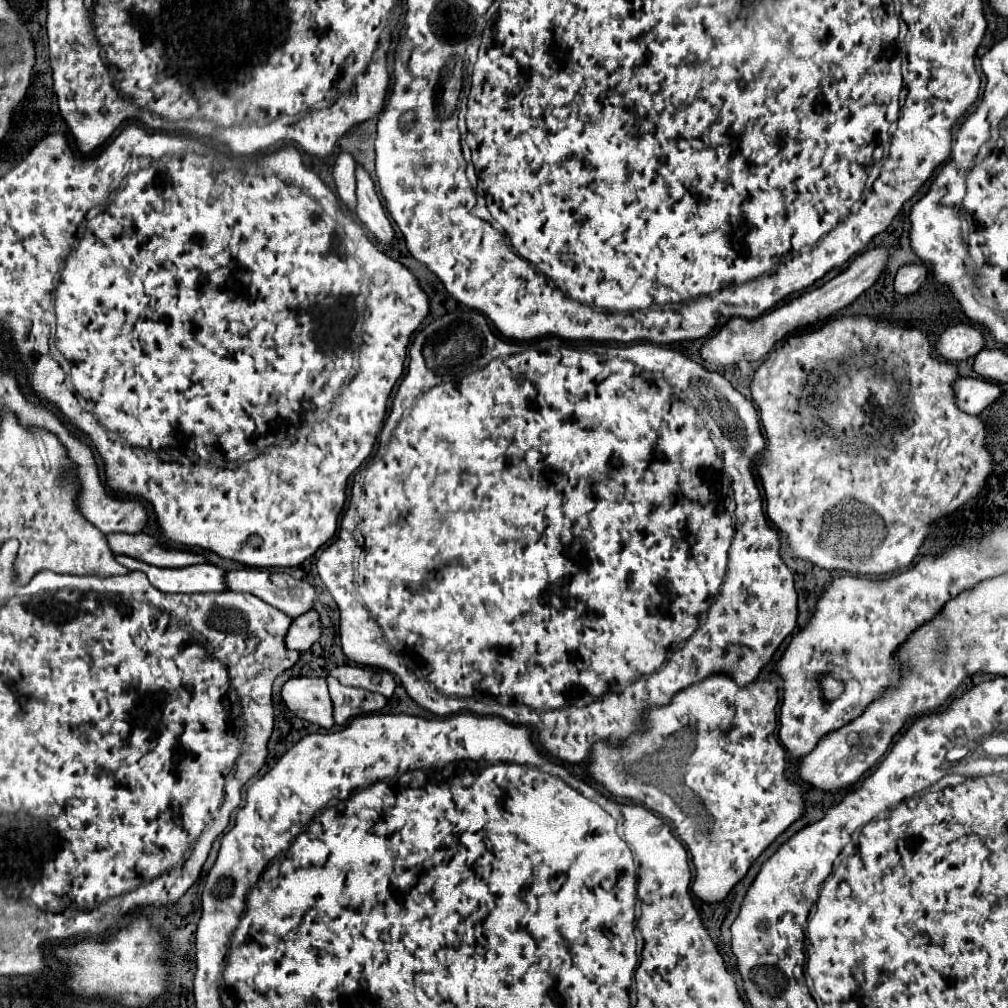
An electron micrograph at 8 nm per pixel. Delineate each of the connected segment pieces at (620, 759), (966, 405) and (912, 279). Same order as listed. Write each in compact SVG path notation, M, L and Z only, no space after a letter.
M714 676L710 680L702 680L689 686L688 688L678 692L670 704L661 707L648 709L649 712L644 713L644 732L638 732L634 736L628 738L628 742L622 748L610 748L606 742L598 742L598 746L594 746L592 750L592 760L590 764L590 776L599 783L593 783L593 788L597 790L597 795L602 795L608 799L618 799L620 802L625 803L628 800L636 800L636 802L644 802L650 806L652 812L668 818L670 822L674 822L674 828L680 836L680 840L688 846L690 854L692 854L692 862L696 866L696 878L692 884L692 890L698 898L706 900L706 902L720 902L728 896L728 892L744 878L746 870L750 868L750 864L760 856L794 822L802 816L804 812L804 800L802 800L802 790L800 786L788 782L786 778L786 752L784 748L776 740L776 706L778 704L778 691L777 685L772 680L756 680L750 686L740 688L732 678L726 676Z
M958 378L954 382L956 406L966 414L980 414L994 398L1002 394L998 384L982 382L982 378Z
M910 264L910 266L902 266L894 278L894 290L898 294L914 294L920 284L926 278L926 266L922 264Z

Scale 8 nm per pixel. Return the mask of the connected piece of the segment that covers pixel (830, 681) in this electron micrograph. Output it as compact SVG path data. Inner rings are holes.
M824 676L822 678L822 690L824 690L826 700L834 700L834 698L838 698L844 692L844 684L834 680L832 676Z

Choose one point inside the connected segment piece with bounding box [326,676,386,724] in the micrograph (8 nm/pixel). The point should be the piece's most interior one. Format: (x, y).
(348, 702)

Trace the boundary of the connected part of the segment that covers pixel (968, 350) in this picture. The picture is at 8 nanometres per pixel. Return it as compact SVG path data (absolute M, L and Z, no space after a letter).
M958 324L946 328L936 340L936 352L948 362L960 362L976 356L984 346L982 334L974 326Z

